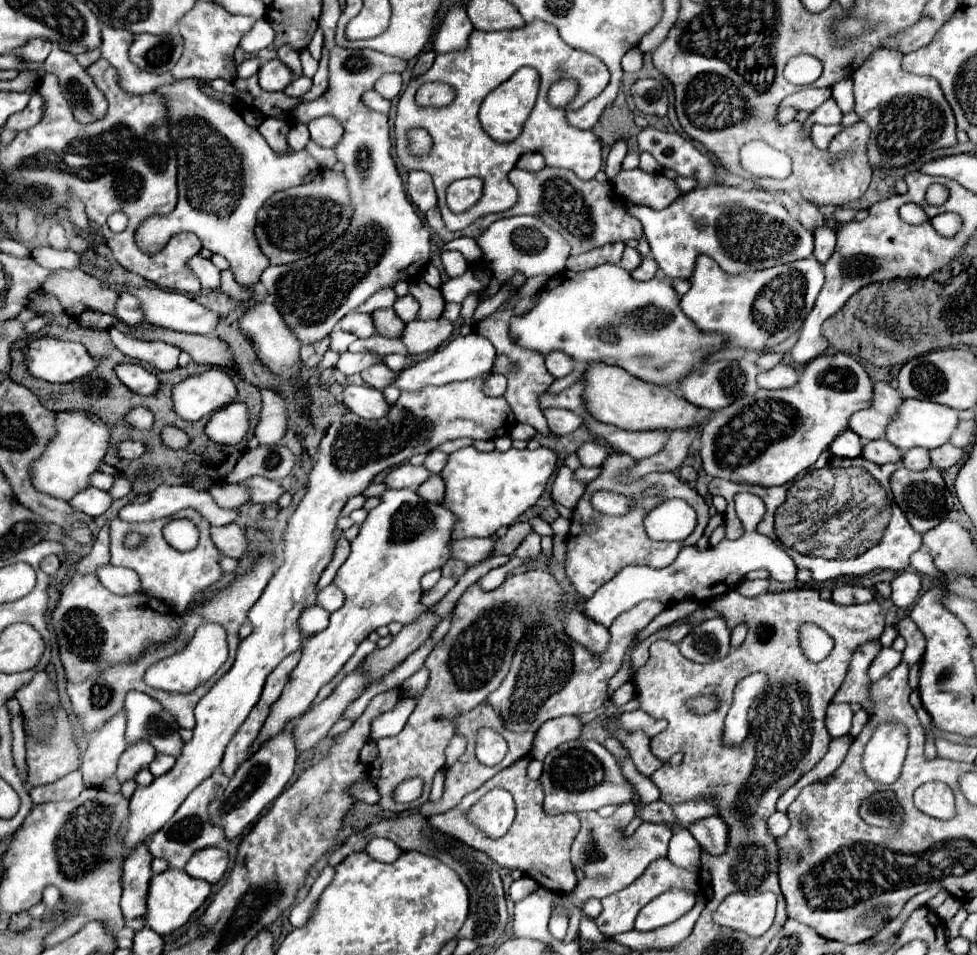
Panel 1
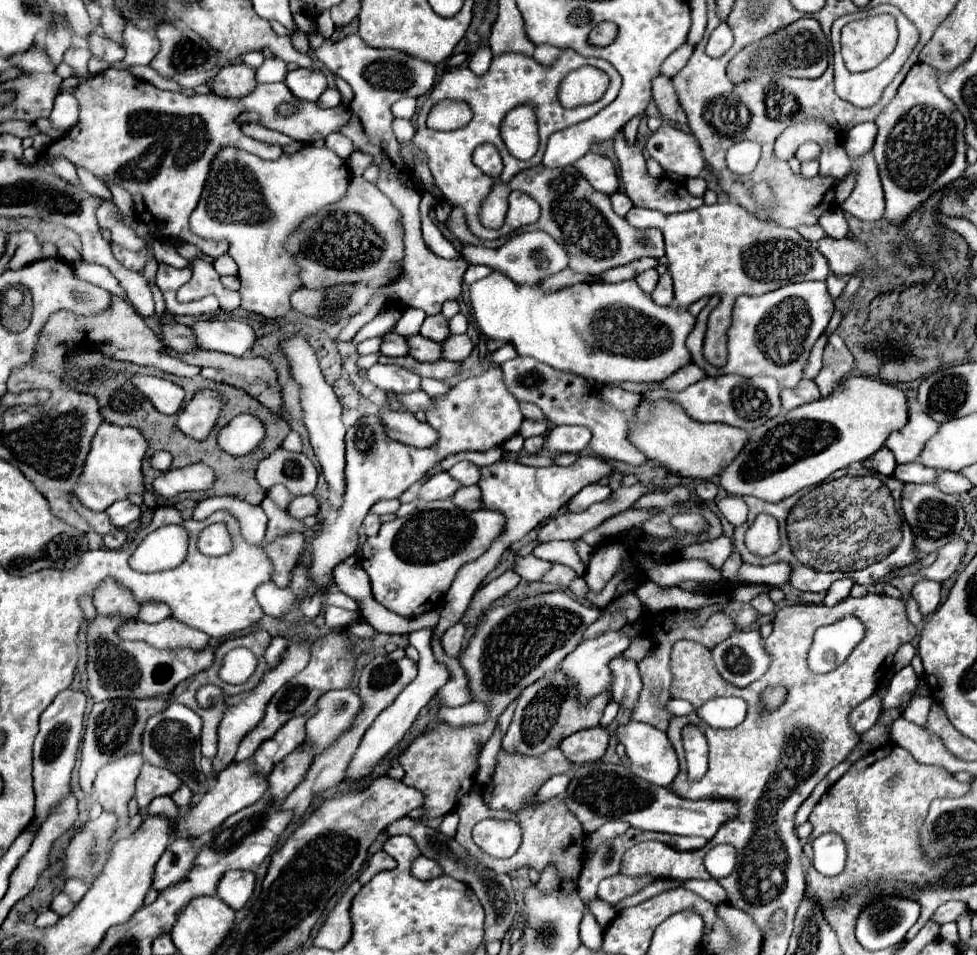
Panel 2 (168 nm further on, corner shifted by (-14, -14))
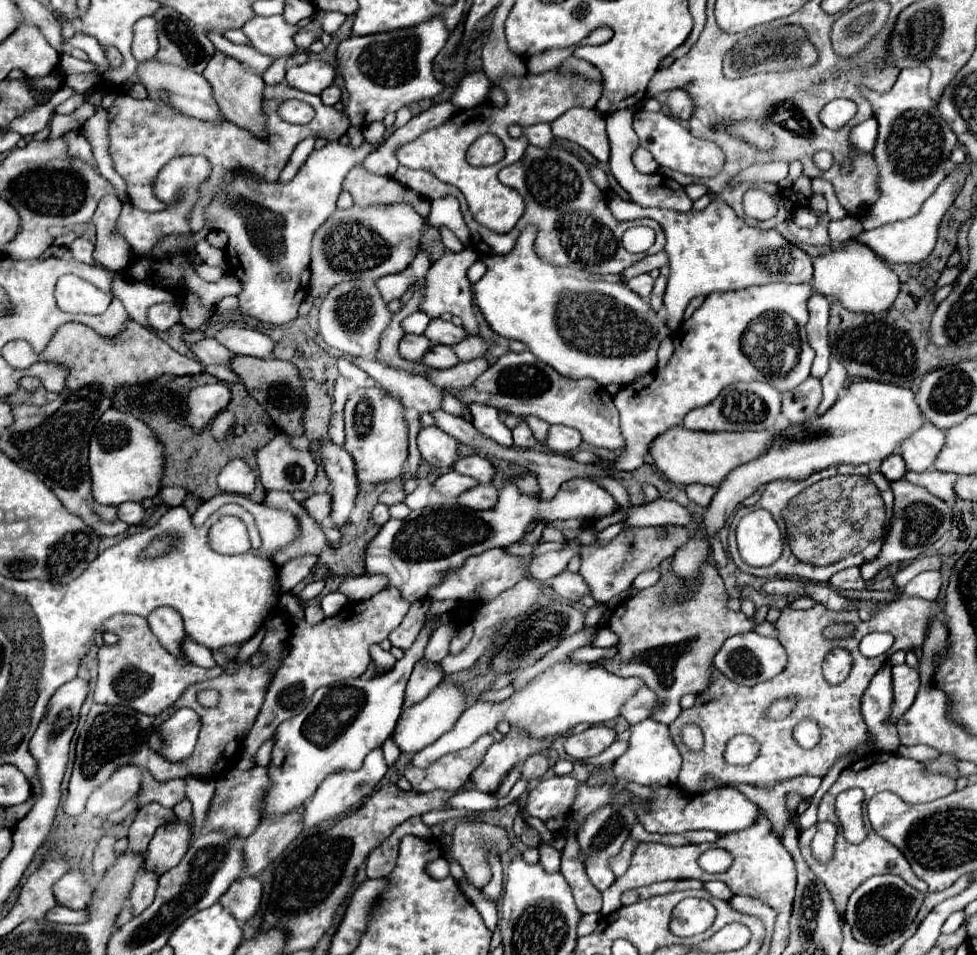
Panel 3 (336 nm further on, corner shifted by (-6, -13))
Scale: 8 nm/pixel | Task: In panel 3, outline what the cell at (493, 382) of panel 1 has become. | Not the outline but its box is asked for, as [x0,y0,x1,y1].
[526,417,550,443]

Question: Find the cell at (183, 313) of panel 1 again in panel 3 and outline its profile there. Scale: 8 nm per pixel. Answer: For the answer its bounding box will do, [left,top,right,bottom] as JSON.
[216,327,276,357]

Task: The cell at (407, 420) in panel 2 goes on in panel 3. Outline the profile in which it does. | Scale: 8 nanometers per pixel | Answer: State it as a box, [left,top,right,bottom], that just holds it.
[418,427,460,467]

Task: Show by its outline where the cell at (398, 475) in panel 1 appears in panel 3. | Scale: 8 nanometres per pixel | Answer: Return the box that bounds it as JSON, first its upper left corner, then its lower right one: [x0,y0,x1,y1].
[434,471,478,497]

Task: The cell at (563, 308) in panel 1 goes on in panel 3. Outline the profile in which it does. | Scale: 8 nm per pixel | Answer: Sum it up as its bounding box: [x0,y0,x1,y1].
[474,225,670,385]

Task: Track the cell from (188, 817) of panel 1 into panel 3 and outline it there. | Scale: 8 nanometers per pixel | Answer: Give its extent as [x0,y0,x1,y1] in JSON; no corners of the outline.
[130,871,158,915]

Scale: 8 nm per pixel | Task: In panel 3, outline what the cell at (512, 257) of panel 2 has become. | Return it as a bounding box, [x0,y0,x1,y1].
[438,227,464,253]

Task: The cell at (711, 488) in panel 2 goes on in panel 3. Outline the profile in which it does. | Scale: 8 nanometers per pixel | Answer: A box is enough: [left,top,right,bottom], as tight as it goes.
[686,485,716,507]

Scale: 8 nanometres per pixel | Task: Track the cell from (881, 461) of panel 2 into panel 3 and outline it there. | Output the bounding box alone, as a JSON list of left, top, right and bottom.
[880,453,908,481]

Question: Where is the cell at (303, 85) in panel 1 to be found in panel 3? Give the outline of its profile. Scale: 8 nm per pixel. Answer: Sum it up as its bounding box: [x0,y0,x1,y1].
[320,85,342,105]

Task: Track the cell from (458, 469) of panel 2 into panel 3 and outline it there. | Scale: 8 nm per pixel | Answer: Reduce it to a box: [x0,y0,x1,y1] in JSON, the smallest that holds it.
[454,455,496,483]

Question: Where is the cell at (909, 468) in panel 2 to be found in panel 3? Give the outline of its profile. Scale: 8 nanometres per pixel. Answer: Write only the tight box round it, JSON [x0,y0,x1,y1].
[906,471,958,501]

